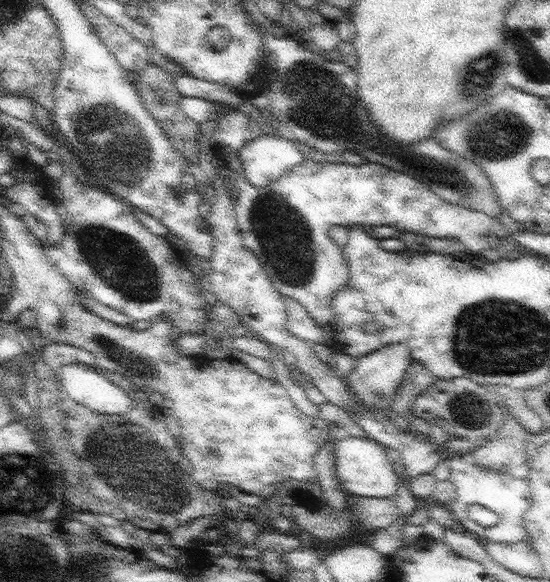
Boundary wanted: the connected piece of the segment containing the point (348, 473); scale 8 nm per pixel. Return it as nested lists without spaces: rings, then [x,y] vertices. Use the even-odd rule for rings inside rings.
[[[365,437],[343,438],[335,442],[335,469],[337,479],[347,495],[359,497],[377,497],[395,499],[399,488],[399,476],[396,470],[398,463],[389,461],[387,447],[377,443],[374,439]]]

